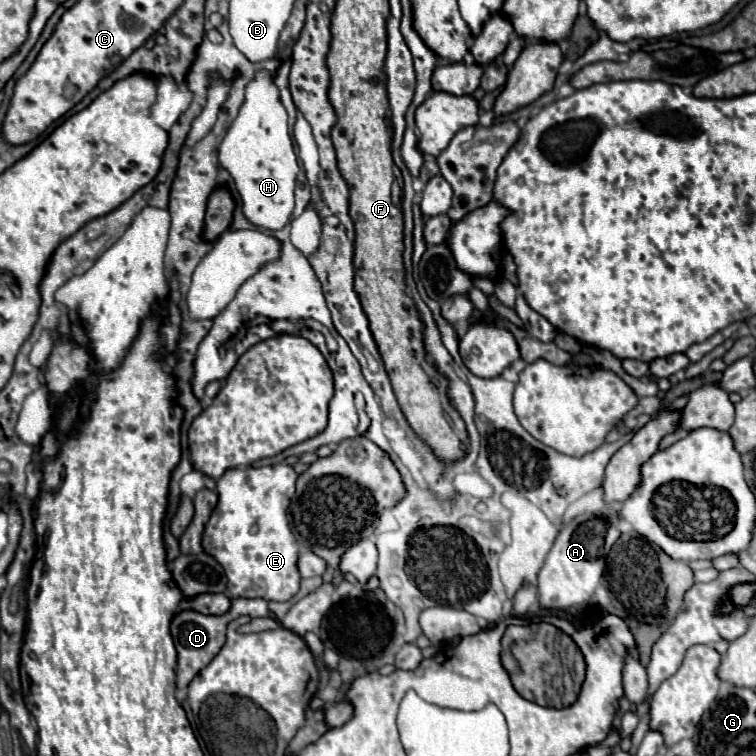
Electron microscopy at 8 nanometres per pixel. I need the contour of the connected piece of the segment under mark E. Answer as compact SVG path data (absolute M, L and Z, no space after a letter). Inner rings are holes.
M290 465L234 467L218 481L218 505L204 529L204 551L226 571L230 597L260 597L288 601L300 589L296 571L298 541L292 535L286 509L294 495L296 471Z

